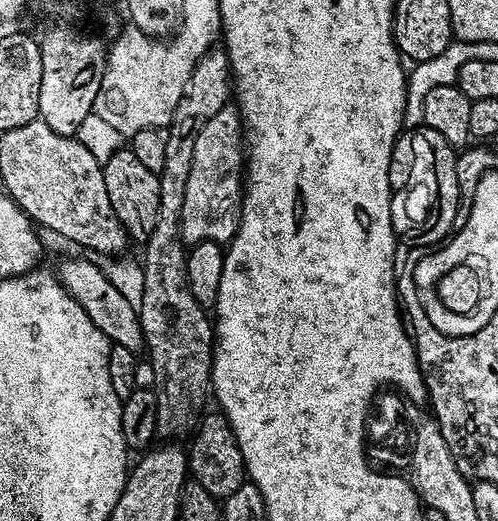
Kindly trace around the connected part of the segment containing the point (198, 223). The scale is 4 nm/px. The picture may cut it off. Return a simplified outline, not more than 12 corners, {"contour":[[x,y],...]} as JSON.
{"contour":[[226,105],[199,129],[181,242],[228,244],[243,198],[243,128]]}

